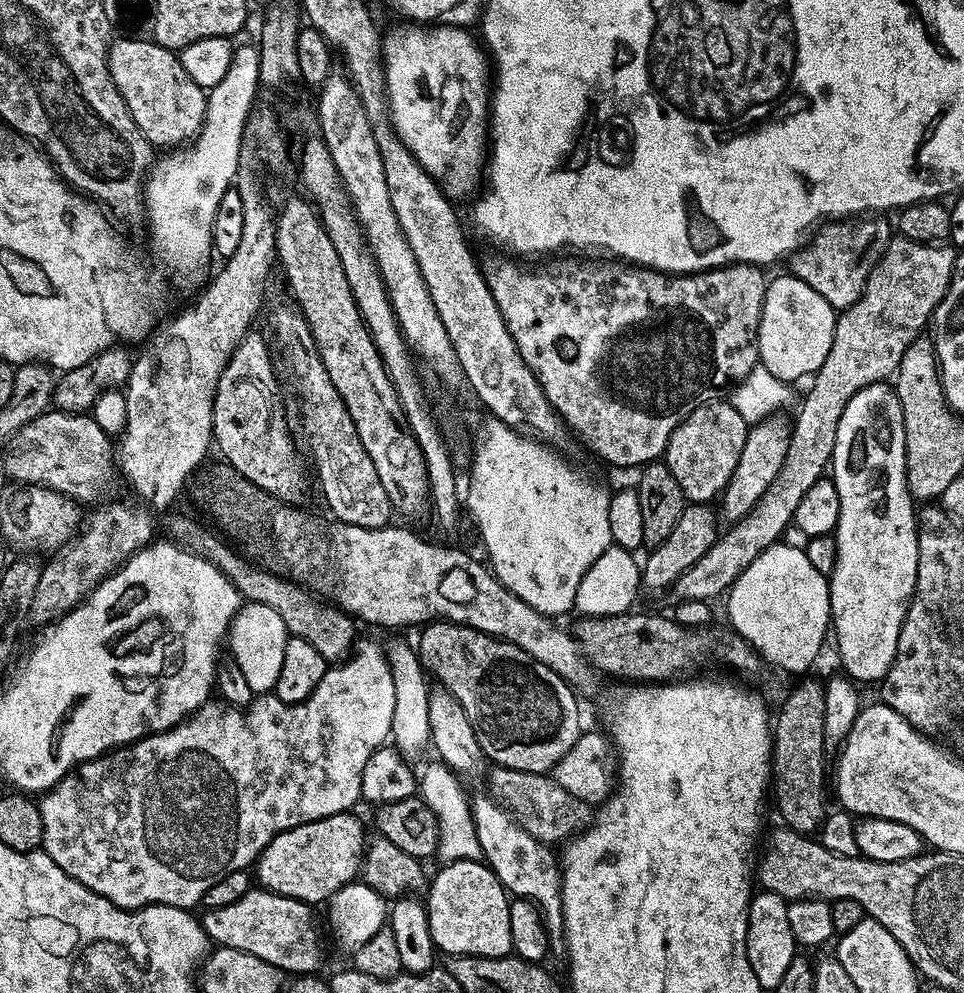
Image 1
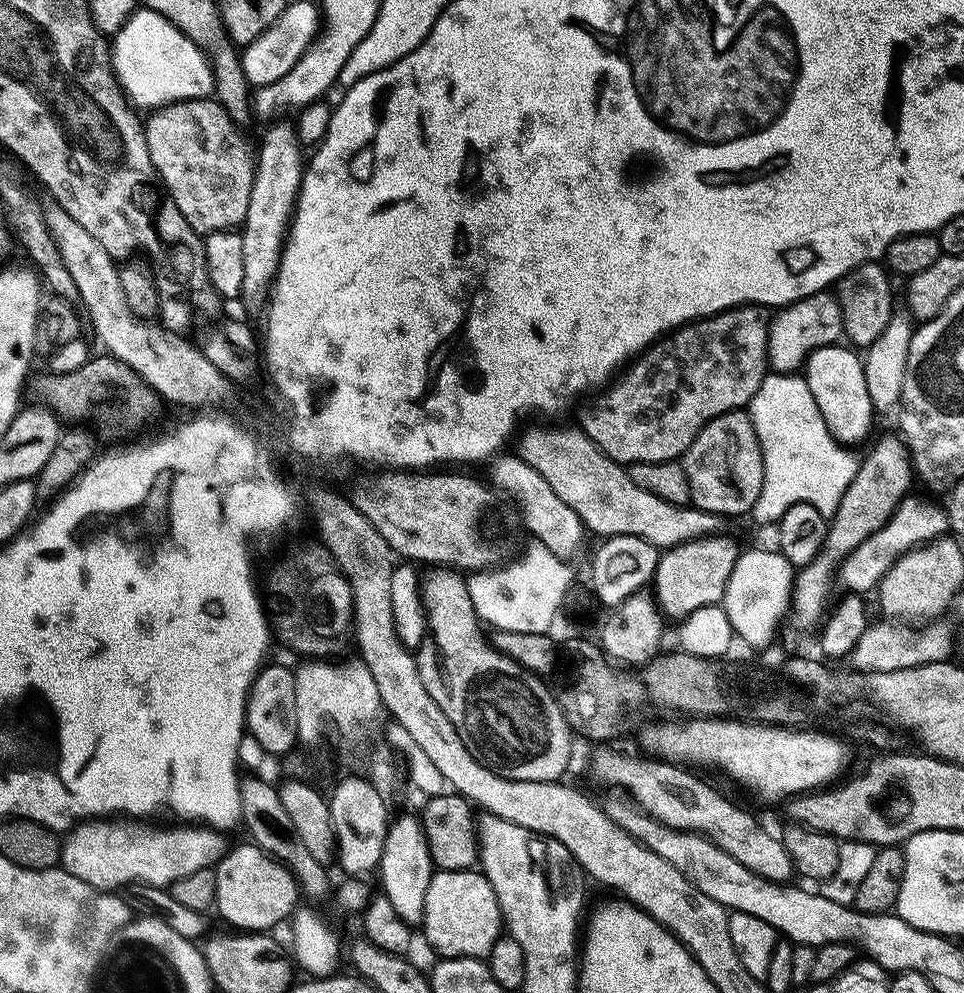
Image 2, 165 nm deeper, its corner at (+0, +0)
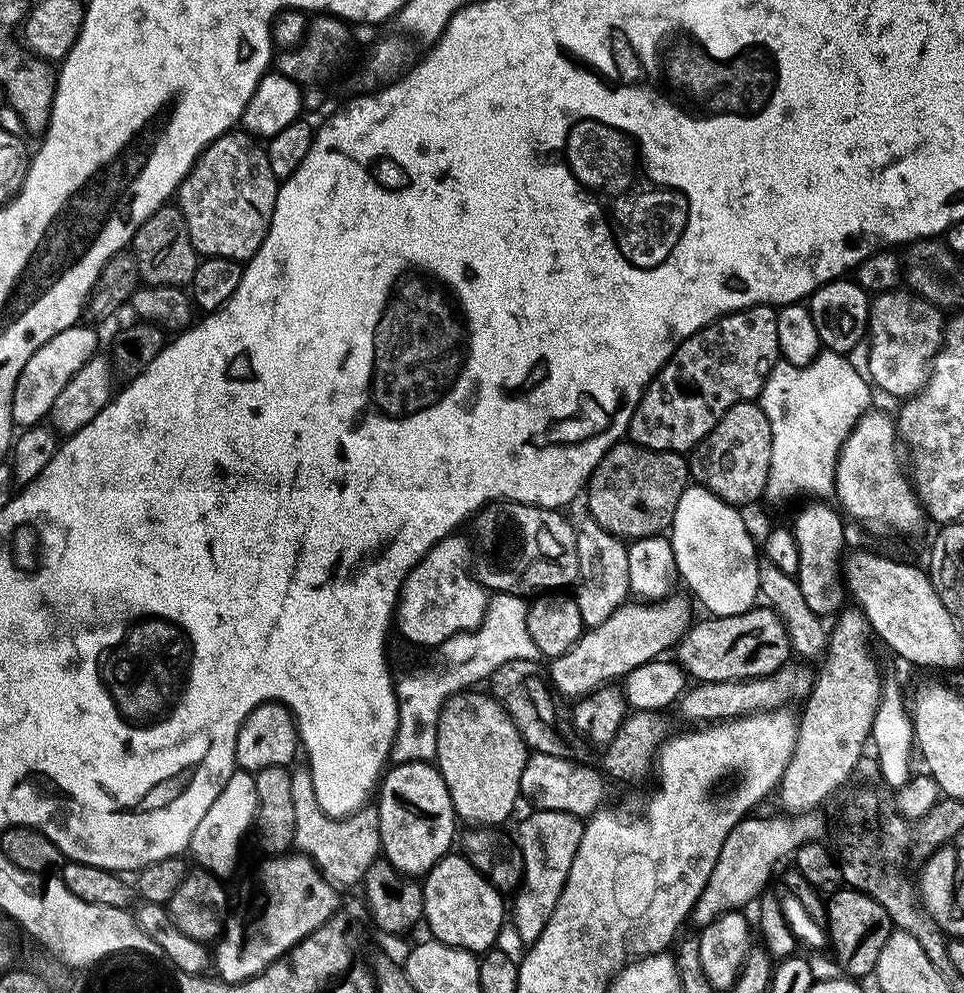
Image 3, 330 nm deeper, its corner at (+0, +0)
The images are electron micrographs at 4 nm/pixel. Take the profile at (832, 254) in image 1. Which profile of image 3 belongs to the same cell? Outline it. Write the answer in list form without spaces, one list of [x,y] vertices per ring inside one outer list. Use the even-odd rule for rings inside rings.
[[[908,290],[879,293],[871,301],[868,313],[866,372],[871,383],[899,402],[907,402],[920,395],[928,385],[932,363],[944,346],[945,331],[945,313],[921,296]]]

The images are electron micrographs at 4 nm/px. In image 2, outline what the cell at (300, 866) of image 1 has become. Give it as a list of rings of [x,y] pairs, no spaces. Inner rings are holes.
[[[251,842],[231,852],[232,849],[214,868],[218,882],[215,911],[220,912],[221,918],[246,934],[268,934],[283,920],[291,921],[302,893],[289,868]]]

